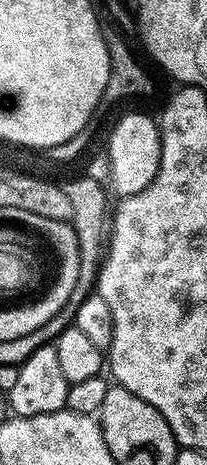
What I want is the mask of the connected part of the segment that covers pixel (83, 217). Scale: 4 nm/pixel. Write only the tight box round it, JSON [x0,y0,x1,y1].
[23,179,110,354]

